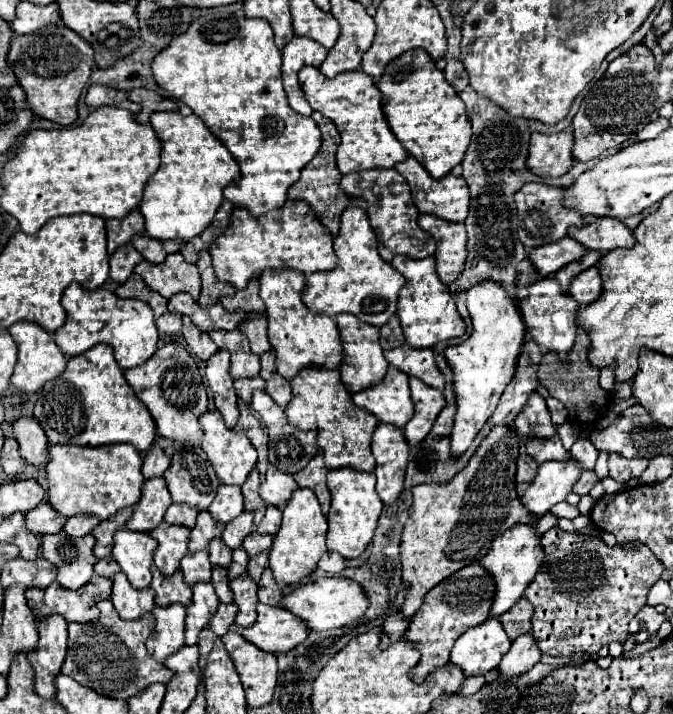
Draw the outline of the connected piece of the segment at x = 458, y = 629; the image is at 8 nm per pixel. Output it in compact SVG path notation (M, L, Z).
M471 563L469 567L457 571L457 575L451 575L449 579L441 581L425 595L423 605L411 617L411 623L403 635L403 641L411 643L421 653L421 661L409 671L409 675L413 675L413 681L423 683L427 675L449 663L449 651L453 643L469 627L475 627L489 617L493 591L495 591L495 583L491 575L479 563Z

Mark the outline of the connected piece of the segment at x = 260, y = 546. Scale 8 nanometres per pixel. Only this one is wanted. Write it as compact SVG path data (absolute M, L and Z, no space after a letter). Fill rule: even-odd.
M251 531L245 537L245 541L243 541L243 549L247 551L249 557L253 557L253 555L259 555L261 551L269 551L271 549L271 543L273 543L273 537L271 535Z

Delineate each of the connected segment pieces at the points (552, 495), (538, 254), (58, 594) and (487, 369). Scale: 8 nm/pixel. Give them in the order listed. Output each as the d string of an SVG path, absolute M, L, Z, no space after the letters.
M569 459L569 463L557 463L549 461L539 465L539 471L531 483L531 487L521 497L523 507L531 515L543 515L547 513L555 503L565 501L565 497L571 493L575 481L581 475L581 467Z
M563 237L557 243L549 243L549 245L533 249L527 257L529 261L533 261L533 267L537 269L541 277L549 277L557 273L561 267L565 267L567 263L581 259L585 251L587 249L583 249L581 243L577 243L575 239Z
M93 573L93 577L89 579L89 583L85 583L85 587L79 587L75 591L63 589L57 581L53 581L47 587L29 585L25 589L27 605L35 617L59 613L67 621L77 623L97 619L95 603L101 599L109 599L109 595L111 595L111 579L101 577L97 573Z
M481 283L469 289L467 309L473 323L471 335L457 345L449 345L443 355L453 371L453 387L457 399L457 413L451 431L451 457L463 455L473 443L475 435L483 429L487 419L493 415L499 397L507 383L513 379L515 363L521 353L525 323L519 313L519 305L501 291L499 283Z

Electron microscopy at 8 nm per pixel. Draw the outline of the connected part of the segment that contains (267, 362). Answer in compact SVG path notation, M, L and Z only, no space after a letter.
M267 351L267 353L263 353L261 357L261 377L265 379L265 391L273 397L273 401L277 403L277 405L281 405L281 407L285 407L287 403L289 403L289 399L291 399L291 387L289 387L289 381L285 381L285 379L281 379L281 375L277 373L277 369L275 369L275 355L273 355L273 351Z

